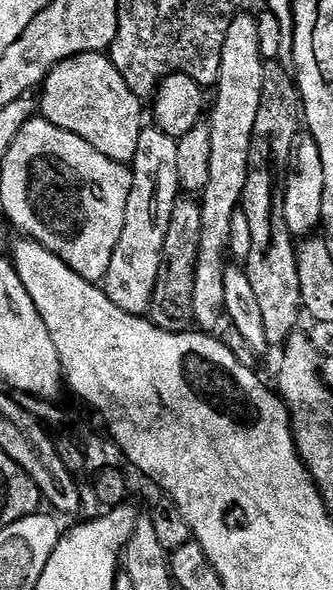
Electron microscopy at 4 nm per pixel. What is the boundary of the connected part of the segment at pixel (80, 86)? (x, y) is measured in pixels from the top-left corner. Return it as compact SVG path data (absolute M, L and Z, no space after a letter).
M108 53L80 54L63 60L45 78L40 94L40 117L87 140L95 152L103 152L116 162L132 163L143 129L143 102L127 88L127 80L119 76L119 68L115 68Z

